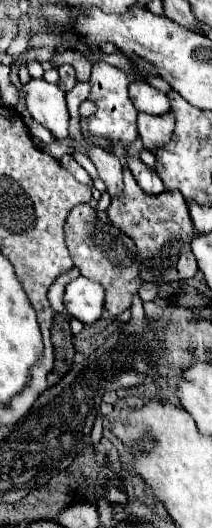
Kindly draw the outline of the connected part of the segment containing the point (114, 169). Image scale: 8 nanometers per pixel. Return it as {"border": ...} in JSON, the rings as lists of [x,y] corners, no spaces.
{"border":[[[89,143],[89,157],[99,171],[99,177],[105,181],[107,193],[111,197],[121,195],[123,193],[123,165],[119,163],[119,159],[113,153],[101,147],[95,147],[91,143]]]}

